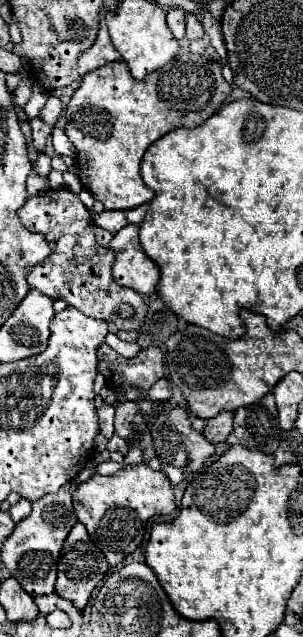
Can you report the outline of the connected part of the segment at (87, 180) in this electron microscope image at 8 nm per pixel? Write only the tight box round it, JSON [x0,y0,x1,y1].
[66,53,232,209]

